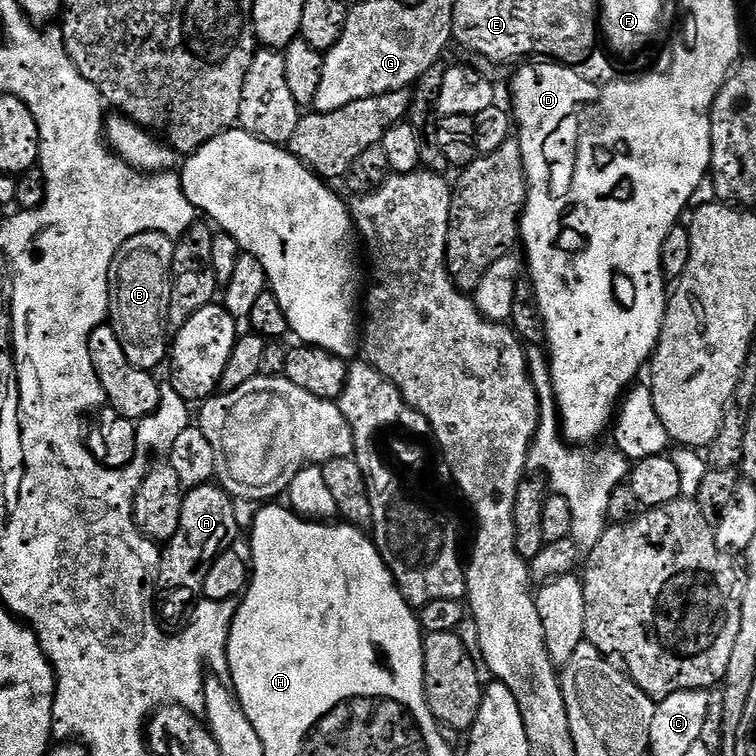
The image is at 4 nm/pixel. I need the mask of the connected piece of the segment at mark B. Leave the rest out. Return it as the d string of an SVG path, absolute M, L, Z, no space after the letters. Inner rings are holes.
M140 232L118 250L108 275L108 320L135 368L156 370L170 356L168 311L172 297L173 237L163 232Z

